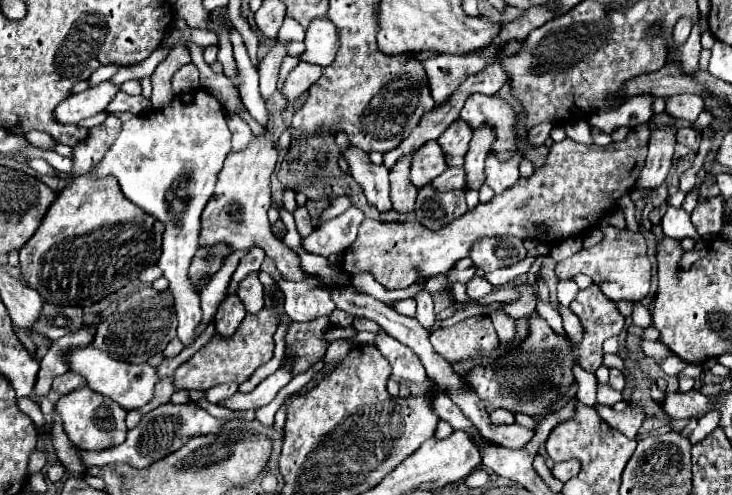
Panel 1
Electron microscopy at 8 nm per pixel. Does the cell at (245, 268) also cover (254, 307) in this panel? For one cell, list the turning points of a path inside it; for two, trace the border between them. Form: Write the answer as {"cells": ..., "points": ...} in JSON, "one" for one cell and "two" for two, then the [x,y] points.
{"cells":"two","points":[[237,295],[239,286],[241,285],[242,281],[246,277],[250,277],[252,273],[258,272]]}

